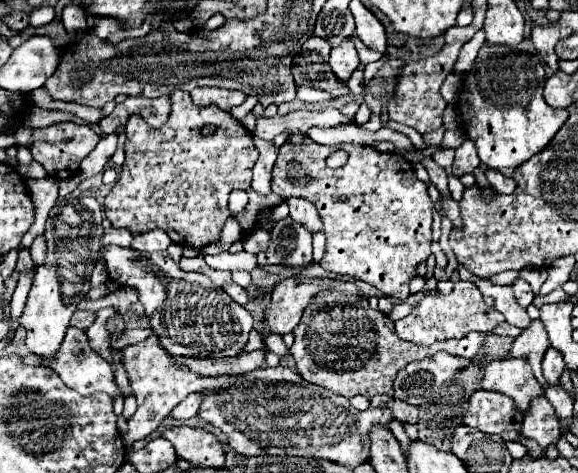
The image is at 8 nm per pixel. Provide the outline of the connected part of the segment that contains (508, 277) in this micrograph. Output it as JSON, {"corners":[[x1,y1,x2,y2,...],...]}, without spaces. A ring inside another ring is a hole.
{"corners":[[507,270,507,272,501,272,501,274,497,274,497,276,489,278,489,280,495,282,495,284,513,284,515,280,519,280,519,270]]}

